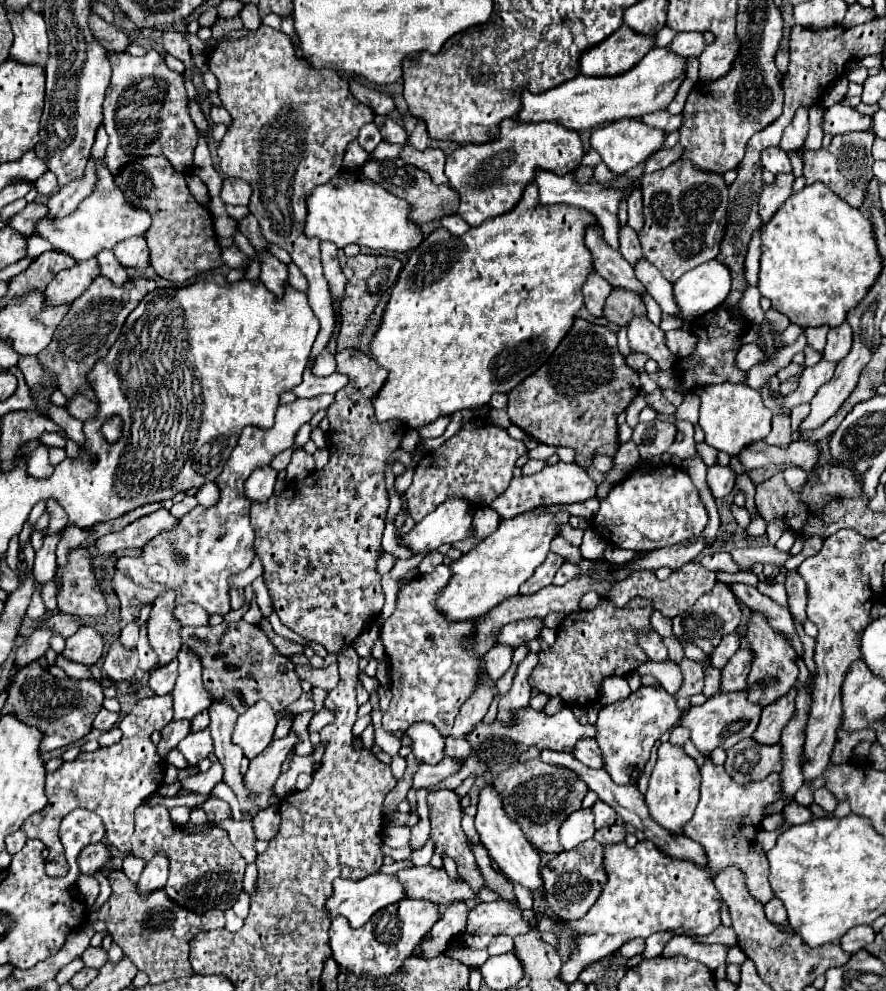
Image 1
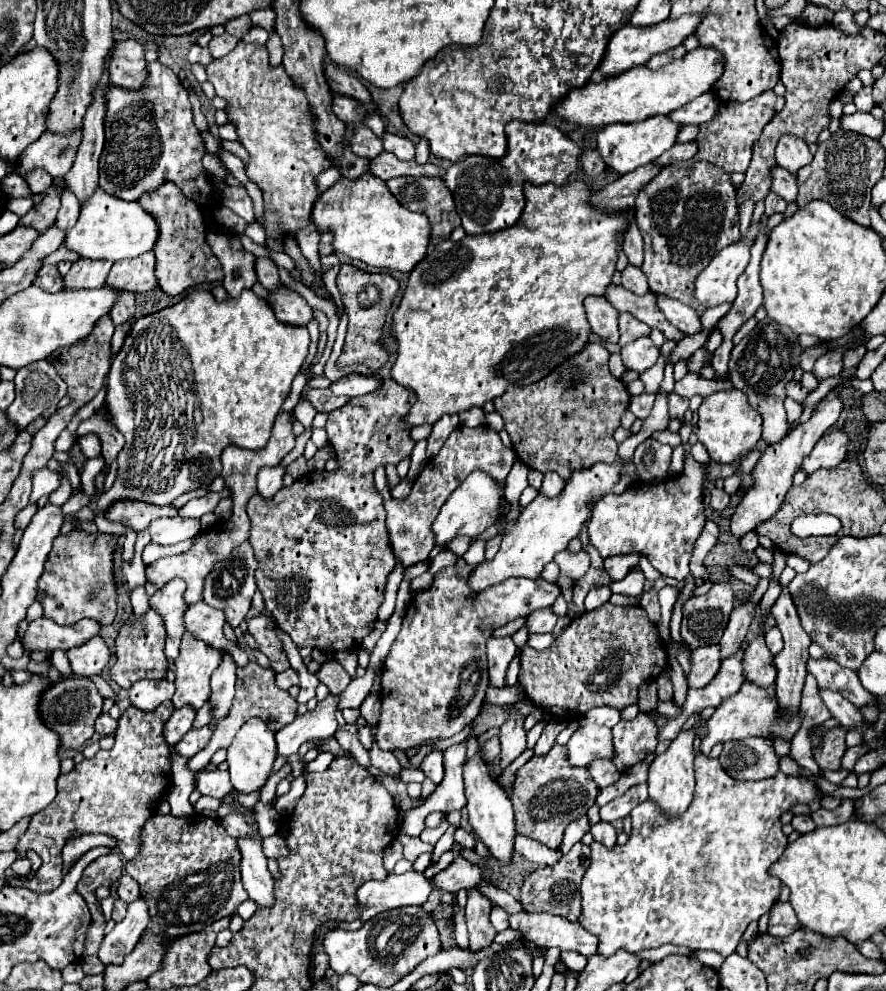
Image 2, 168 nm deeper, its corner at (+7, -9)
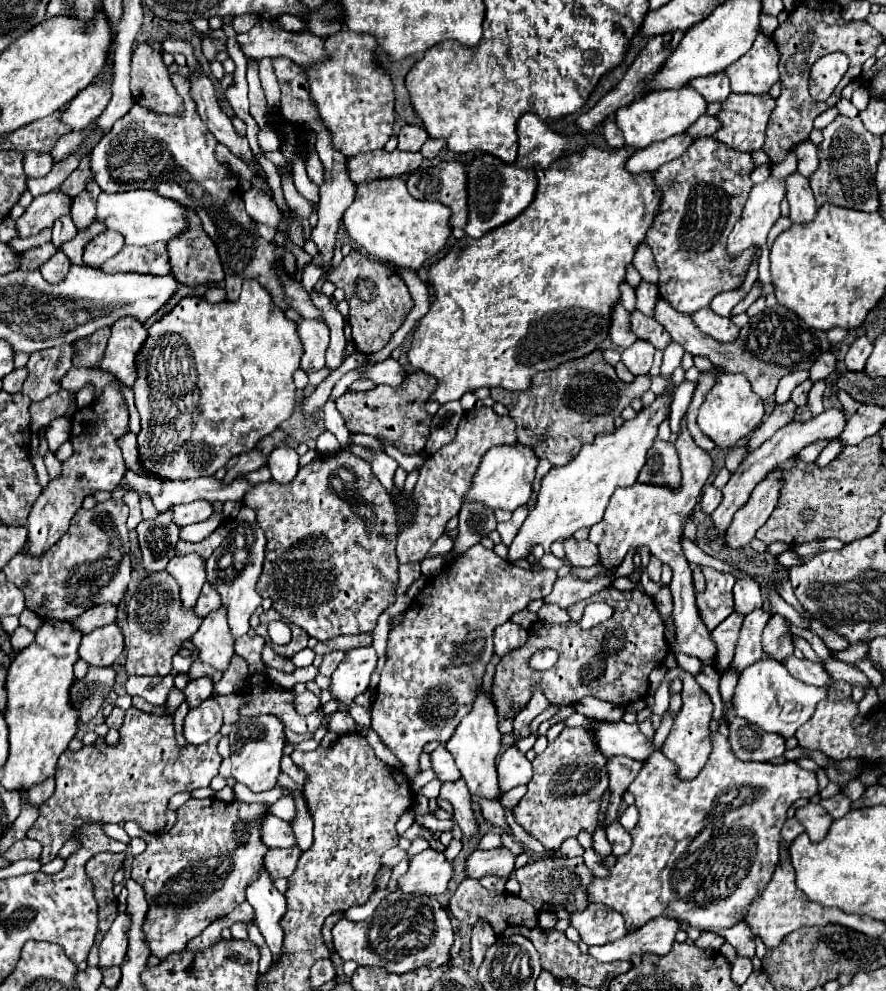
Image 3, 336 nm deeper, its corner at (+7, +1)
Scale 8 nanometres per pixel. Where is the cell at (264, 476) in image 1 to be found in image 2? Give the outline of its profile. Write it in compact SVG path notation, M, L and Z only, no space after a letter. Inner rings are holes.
M281 465L263 467L263 469L259 471L257 491L259 491L265 499L271 499L271 497L283 487L283 477L285 477L285 467L281 467Z

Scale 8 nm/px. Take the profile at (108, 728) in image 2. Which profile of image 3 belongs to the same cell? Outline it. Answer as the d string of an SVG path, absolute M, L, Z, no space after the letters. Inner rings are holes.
M113 707L113 711L111 711L111 713L109 713L109 717L105 719L105 725L107 725L107 727L111 727L111 729L119 729L119 727L121 727L121 723L123 723L123 715L125 715L125 711L123 711L123 709Z

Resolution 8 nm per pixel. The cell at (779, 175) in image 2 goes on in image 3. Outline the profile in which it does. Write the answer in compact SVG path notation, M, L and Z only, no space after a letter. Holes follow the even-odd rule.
M795 171L785 177L785 187L787 187L785 197L791 207L791 215L789 215L791 221L795 221L795 223L811 221L817 213L817 205L815 205L813 193L811 193L809 181L803 179L799 171Z

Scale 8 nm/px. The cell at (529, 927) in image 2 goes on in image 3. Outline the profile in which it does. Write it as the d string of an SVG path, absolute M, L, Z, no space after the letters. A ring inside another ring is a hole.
M597 903L589 905L585 911L569 913L569 925L579 931L581 941L587 945L605 945L627 935L623 917Z

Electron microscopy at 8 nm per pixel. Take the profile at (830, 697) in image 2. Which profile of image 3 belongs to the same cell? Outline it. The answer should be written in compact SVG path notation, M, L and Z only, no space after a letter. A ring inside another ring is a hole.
M795 655L787 657L783 663L793 677L801 679L807 685L815 685L815 687L829 687L833 683L831 675L821 667L821 663L815 661L807 661L807 659L797 659Z

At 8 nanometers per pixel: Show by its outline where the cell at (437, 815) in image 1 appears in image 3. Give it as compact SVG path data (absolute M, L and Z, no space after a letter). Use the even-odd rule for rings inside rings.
M475 923L471 935L471 959L475 967L481 965L485 951L495 943L495 939L495 931L487 923Z

